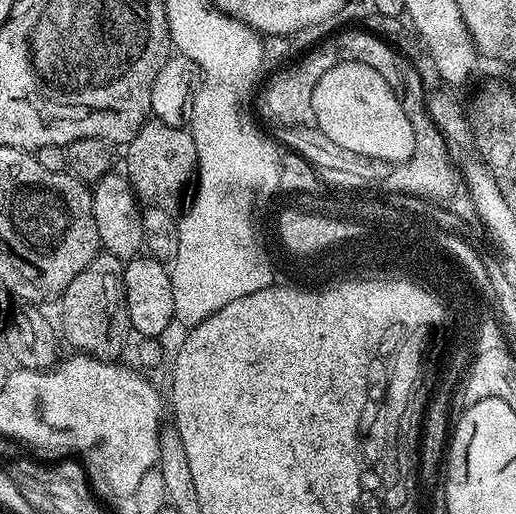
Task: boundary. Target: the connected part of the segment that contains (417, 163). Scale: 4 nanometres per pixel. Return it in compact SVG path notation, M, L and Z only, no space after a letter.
M420 121L415 130L414 154L402 165L396 165L394 184L385 184L383 189L391 195L406 194L430 202L437 207L441 203L451 205L451 215L464 222L477 221L476 207L472 195L469 194L468 184L464 180L463 171L456 168L445 141L445 135L436 126Z

